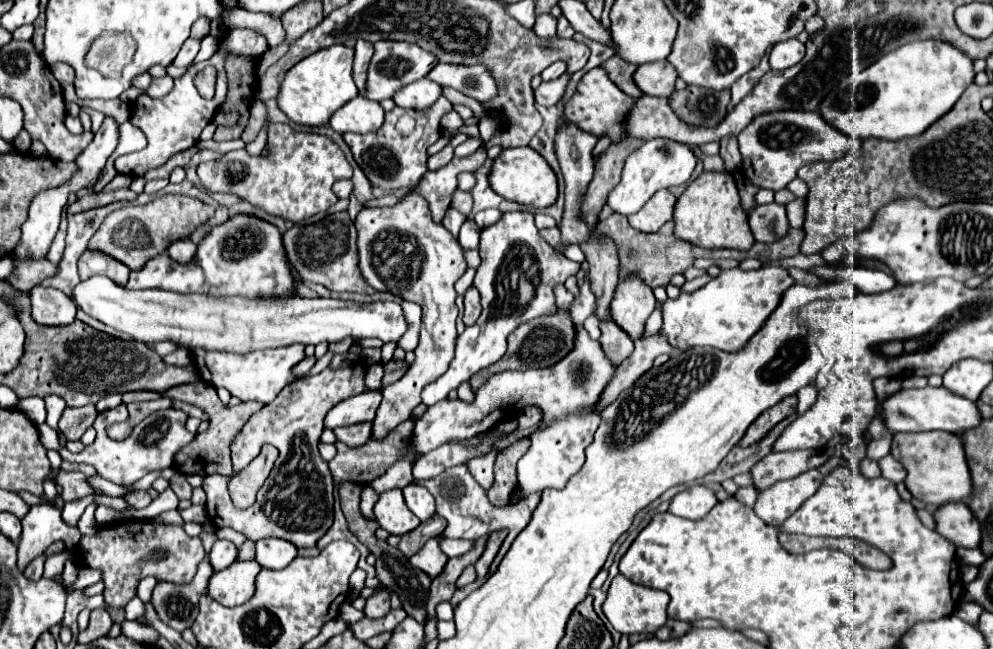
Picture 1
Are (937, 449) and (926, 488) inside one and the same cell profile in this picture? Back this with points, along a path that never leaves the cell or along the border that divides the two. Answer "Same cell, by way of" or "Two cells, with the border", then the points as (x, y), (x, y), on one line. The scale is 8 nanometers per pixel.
Same cell, by way of (934, 469)

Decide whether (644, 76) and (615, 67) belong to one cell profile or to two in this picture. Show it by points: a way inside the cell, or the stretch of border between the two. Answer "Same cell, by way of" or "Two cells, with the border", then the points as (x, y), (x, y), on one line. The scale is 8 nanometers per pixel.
Two cells, with the border (637, 67), (637, 70), (634, 72), (633, 79), (636, 83), (636, 86), (638, 86), (638, 88), (640, 88), (640, 90), (643, 92), (643, 95)

